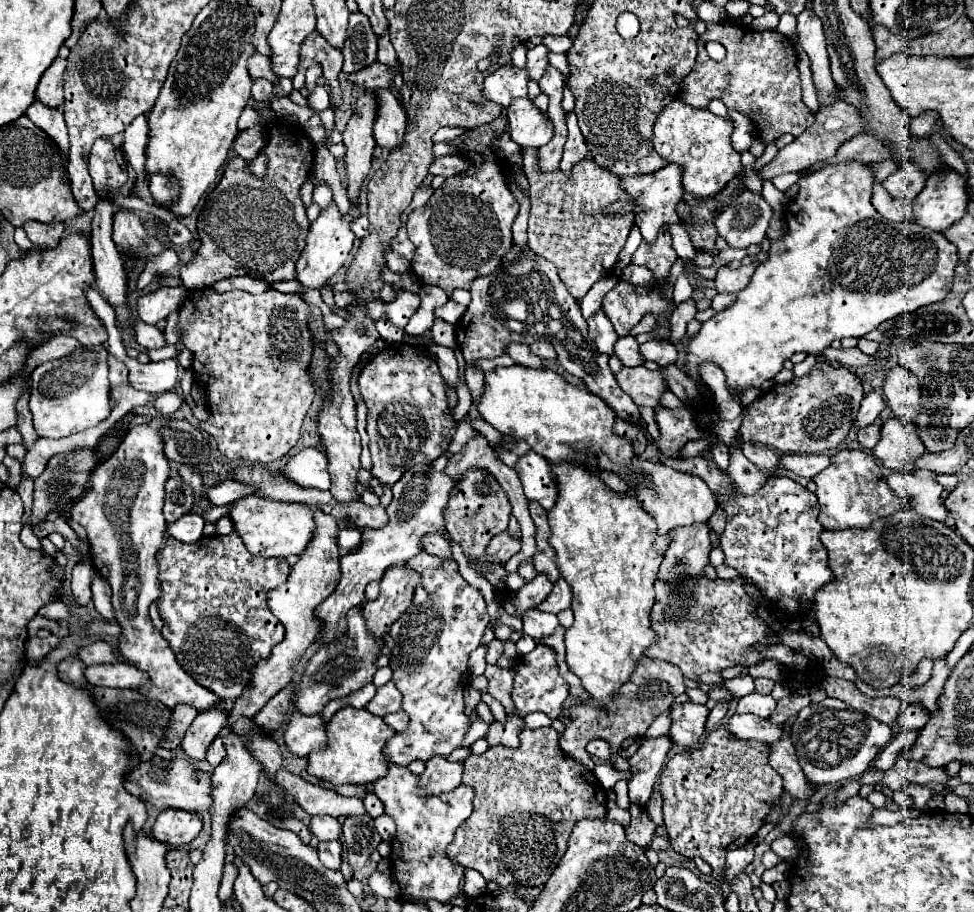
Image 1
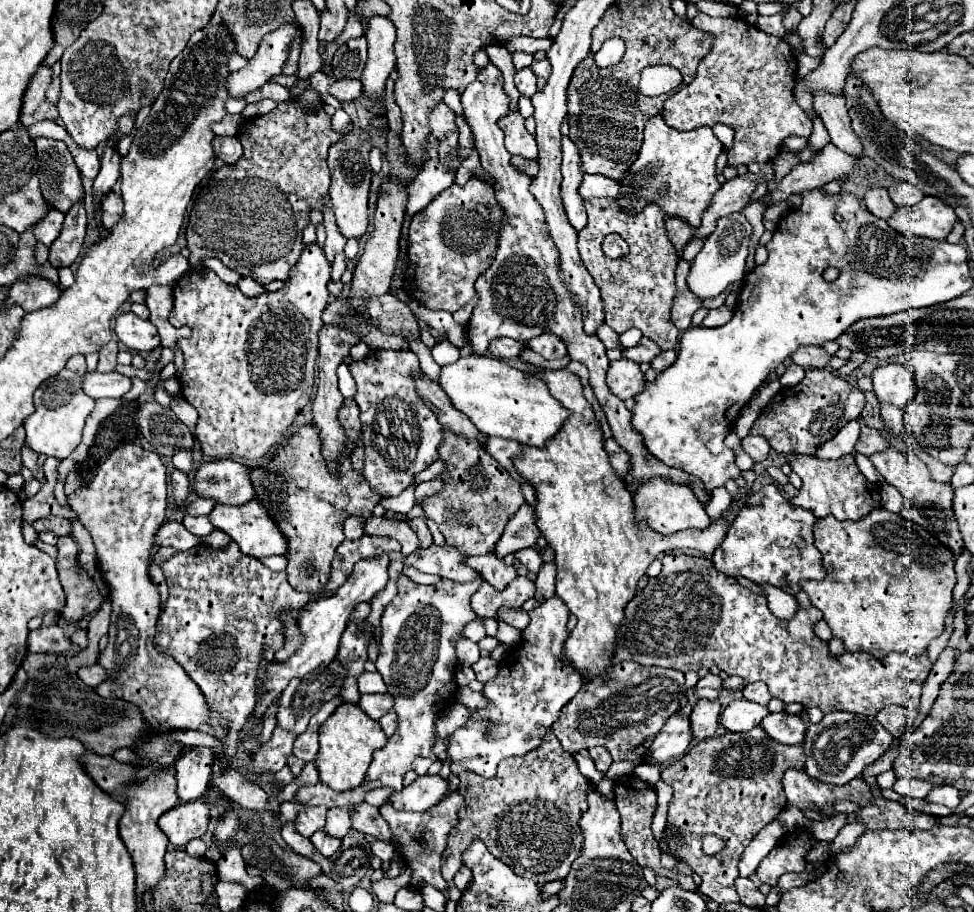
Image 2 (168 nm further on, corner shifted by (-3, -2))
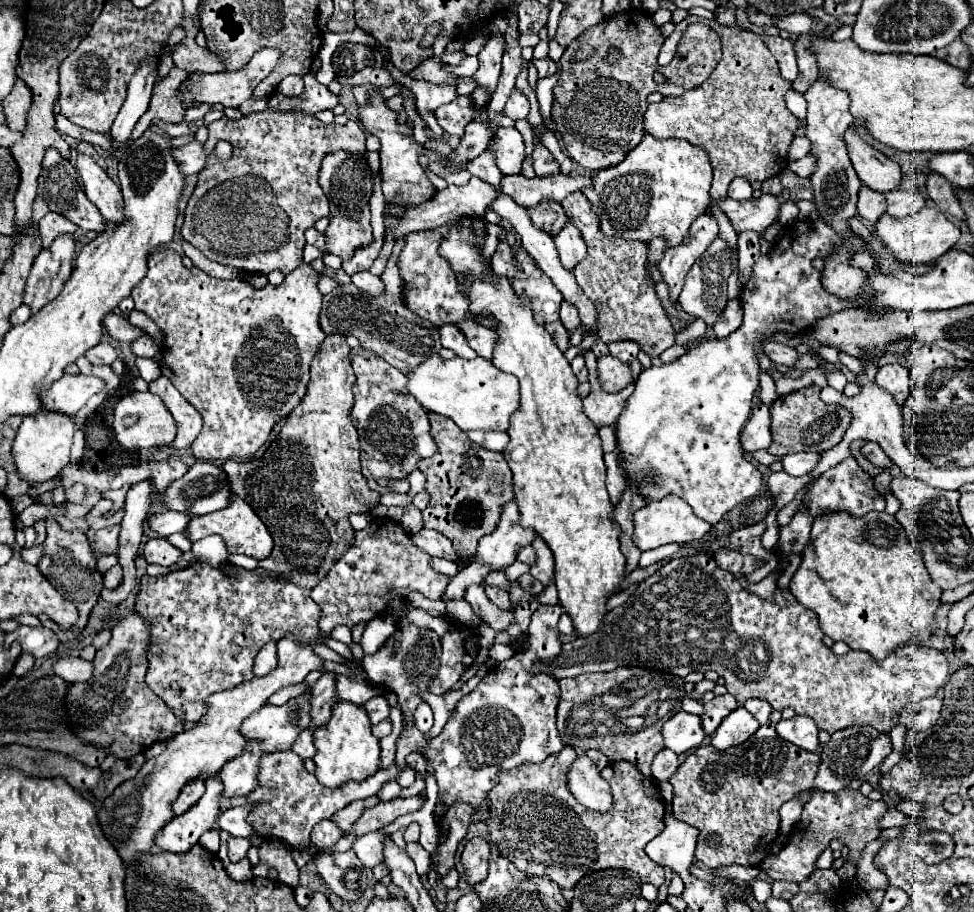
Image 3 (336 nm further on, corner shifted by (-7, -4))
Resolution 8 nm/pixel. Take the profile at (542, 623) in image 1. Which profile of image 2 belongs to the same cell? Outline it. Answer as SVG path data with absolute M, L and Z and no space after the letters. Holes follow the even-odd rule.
M506 609L506 611L498 611L498 615L494 615L494 619L496 621L504 621L504 623L508 623L508 625L512 625L512 627L516 627L516 629L524 629L526 625L528 625L528 621L530 621L530 617L528 617L528 613L526 611L522 611L522 609Z

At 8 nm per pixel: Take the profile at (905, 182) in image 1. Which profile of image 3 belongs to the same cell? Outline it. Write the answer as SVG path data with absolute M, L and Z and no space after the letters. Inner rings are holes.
M896 189L896 191L888 191L884 197L888 201L886 213L892 217L912 215L926 205L926 199L918 189Z

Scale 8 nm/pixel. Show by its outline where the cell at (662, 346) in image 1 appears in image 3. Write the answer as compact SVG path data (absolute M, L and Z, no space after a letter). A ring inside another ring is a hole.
M616 341L616 343L610 343L608 349L612 357L618 357L624 363L632 363L640 353L640 345L634 341Z

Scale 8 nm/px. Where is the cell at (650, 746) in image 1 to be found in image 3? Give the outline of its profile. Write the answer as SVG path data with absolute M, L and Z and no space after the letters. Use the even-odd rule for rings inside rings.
M678 711L674 717L670 717L662 729L662 735L664 745L678 755L700 747L706 737L700 725L700 717L686 711Z

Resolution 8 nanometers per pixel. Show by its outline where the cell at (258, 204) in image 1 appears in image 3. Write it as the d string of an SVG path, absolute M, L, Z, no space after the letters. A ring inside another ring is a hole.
M274 109L246 115L240 121L224 117L214 121L208 131L210 151L212 141L226 139L234 145L234 157L226 163L210 157L200 171L198 185L186 207L184 241L222 265L262 275L270 271L288 275L302 265L304 231L330 215L328 197L318 183L322 159L332 149L364 153L366 133L356 121L344 125L322 123L306 111Z

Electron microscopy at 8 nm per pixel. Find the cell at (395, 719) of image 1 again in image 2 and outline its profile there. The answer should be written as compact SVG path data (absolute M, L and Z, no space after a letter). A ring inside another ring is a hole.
M388 711L388 713L386 713L382 719L380 719L380 727L382 727L384 735L386 735L386 737L390 737L390 735L396 731L396 727L398 727L396 713L394 713L394 711Z

